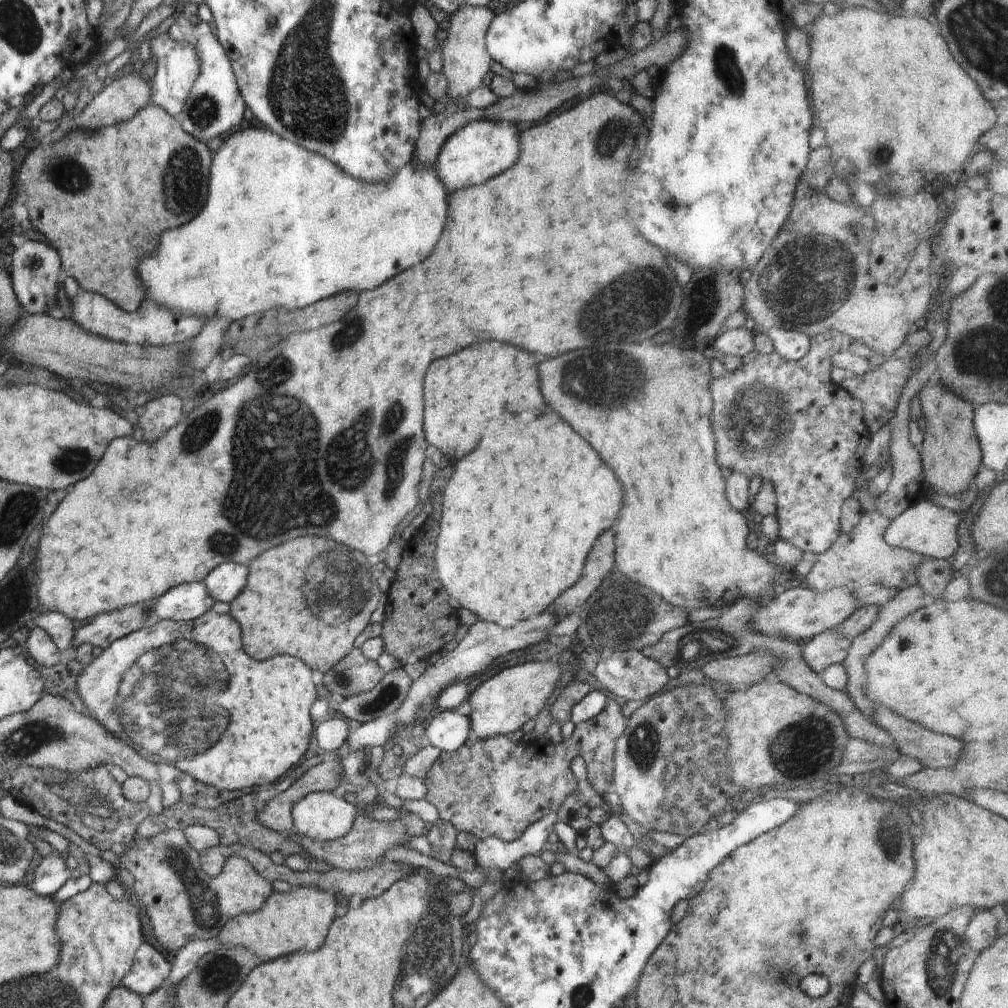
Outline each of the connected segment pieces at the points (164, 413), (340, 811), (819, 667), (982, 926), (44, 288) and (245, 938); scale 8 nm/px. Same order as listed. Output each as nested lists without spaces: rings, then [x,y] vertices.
[[[168,395],[148,402],[138,410],[144,440],[154,442],[182,419],[182,398]]]
[[[314,791],[291,810],[295,831],[317,842],[346,836],[354,824],[358,807],[344,797]]]
[[[835,629],[825,630],[802,644],[804,660],[821,675],[828,665],[841,663],[847,657],[851,642],[850,637],[839,635]]]
[[[976,910],[965,930],[967,943],[972,950],[980,952],[997,939],[998,924],[996,911]]]
[[[28,239],[20,247],[9,249],[12,252],[10,276],[13,281],[13,289],[22,308],[28,314],[48,314],[56,306],[56,284],[60,274],[60,256],[47,241],[34,241]]]
[[[292,887],[285,893],[273,890],[258,911],[236,915],[222,926],[221,944],[249,948],[262,962],[298,950],[318,950],[324,944],[328,926],[336,918],[336,899],[335,893],[316,887]]]

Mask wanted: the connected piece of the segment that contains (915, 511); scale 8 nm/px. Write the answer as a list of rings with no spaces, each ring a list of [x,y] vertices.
[[[922,498],[909,506],[901,515],[898,515],[886,529],[884,540],[891,547],[902,547],[918,553],[924,559],[945,559],[948,560],[960,546],[958,544],[958,524],[962,516],[955,512],[943,509]]]

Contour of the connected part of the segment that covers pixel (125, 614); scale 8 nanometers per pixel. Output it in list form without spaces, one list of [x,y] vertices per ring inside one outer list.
[[[145,604],[126,605],[118,611],[102,613],[80,624],[74,631],[75,646],[90,642],[92,646],[108,648],[115,640],[144,628],[149,623]]]

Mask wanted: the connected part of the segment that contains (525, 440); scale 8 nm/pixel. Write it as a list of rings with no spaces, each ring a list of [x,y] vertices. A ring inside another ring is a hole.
[[[546,412],[532,422],[528,422],[524,428],[518,422],[518,446],[508,444],[508,434],[496,430],[494,422],[488,424],[484,430],[484,436],[474,452],[464,456],[462,460],[456,462],[454,466],[454,476],[450,478],[446,490],[444,490],[444,500],[442,500],[442,518],[440,518],[440,536],[436,542],[436,558],[433,558],[433,567],[437,572],[439,582],[446,588],[450,598],[456,598],[462,607],[476,614],[481,621],[494,622],[502,628],[513,627],[518,622],[522,622],[538,616],[541,612],[549,609],[554,604],[556,598],[565,590],[568,590],[582,576],[582,568],[586,562],[586,556],[596,542],[596,538],[612,526],[612,522],[618,518],[622,502],[624,502],[624,488],[620,486],[618,478],[614,472],[600,460],[600,456],[594,452],[594,448],[582,440],[558,414]]]

